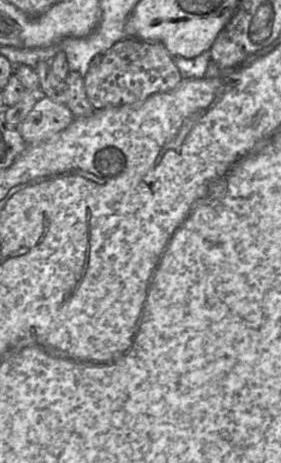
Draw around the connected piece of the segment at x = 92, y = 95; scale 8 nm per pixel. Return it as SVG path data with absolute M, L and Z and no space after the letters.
M124 38L100 57L95 57L83 77L87 97L95 110L140 103L154 94L174 90L182 81L172 55L164 45Z

